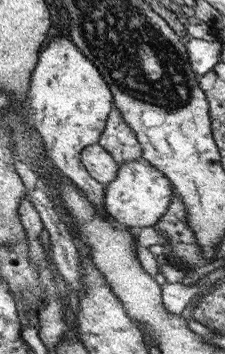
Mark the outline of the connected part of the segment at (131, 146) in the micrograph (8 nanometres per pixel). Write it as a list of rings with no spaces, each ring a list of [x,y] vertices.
[[[116,107],[109,112],[97,144],[112,156],[116,166],[120,166],[126,160],[134,160],[141,155],[134,132],[122,120],[120,111]]]

